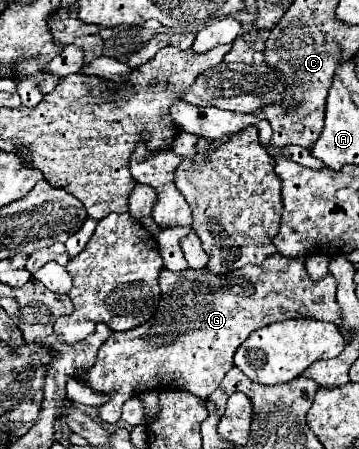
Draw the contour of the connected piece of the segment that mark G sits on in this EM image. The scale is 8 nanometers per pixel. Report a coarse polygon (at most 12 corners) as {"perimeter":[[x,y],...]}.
{"perimeter":[[273,254],[223,278],[159,278],[155,316],[113,332],[81,382],[199,398],[251,332],[343,324],[335,278]]}

